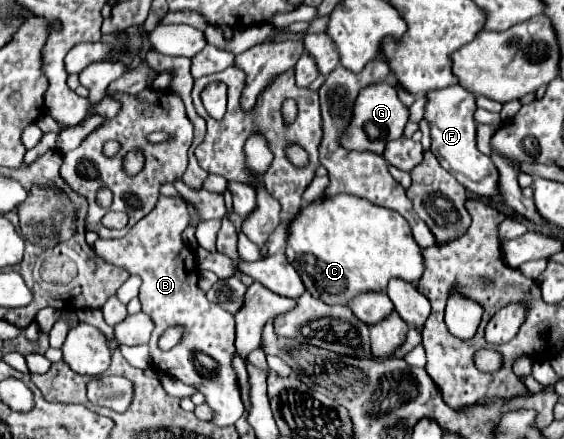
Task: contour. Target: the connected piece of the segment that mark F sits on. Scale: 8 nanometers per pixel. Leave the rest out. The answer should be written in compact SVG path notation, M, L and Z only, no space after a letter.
M455 85L453 89L441 89L439 93L427 93L427 97L429 103L425 109L425 119L431 125L431 151L437 155L439 165L447 169L469 193L487 199L499 197L499 171L493 159L479 153L475 145L475 95L461 85Z

